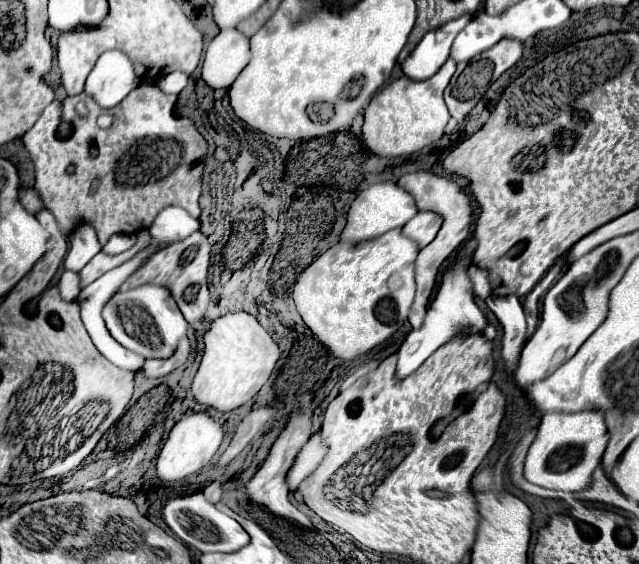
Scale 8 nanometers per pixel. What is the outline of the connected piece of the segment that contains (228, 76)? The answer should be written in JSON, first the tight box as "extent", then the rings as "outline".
{"extent":[202,29,250,89],"outline":[[[222,29],[206,47],[202,79],[212,89],[226,89],[250,59],[250,41],[236,29]]]}

